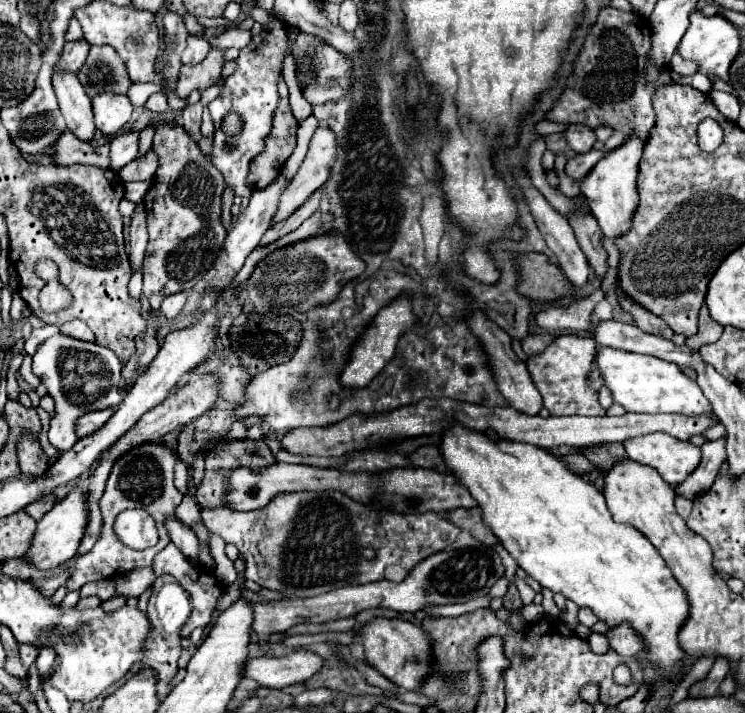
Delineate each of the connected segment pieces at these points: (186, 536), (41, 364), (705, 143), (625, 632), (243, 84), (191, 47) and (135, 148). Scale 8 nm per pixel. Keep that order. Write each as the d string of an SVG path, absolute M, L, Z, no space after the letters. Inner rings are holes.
M169 519L167 523L171 541L181 549L181 553L195 565L199 565L199 539L197 535L191 531L191 527L187 527L185 523L177 521L177 519Z
M61 333L49 337L45 343L41 343L41 345L37 347L37 351L35 351L35 355L33 355L33 373L41 377L41 383L47 387L49 395L55 399L55 415L51 417L51 429L49 429L49 441L51 441L51 445L55 445L59 451L67 451L67 449L71 449L71 447L77 443L77 439L79 439L77 433L75 433L75 425L77 425L77 419L79 419L79 417L83 417L85 413L91 413L91 411L101 411L101 409L107 409L107 407L117 405L117 393L123 393L123 391L117 391L117 387L119 387L119 379L121 379L121 367L123 367L121 361L119 361L109 349L105 349L105 347L101 347L101 345L97 345L97 343L77 341L77 339L67 337L67 335L61 335Z
M707 118L698 125L698 145L701 150L711 153L723 141L723 130L717 121Z
M622 624L616 629L614 628L613 631L609 632L612 632L610 634L606 633L609 646L617 651L617 653L619 653L621 656L635 656L639 652L646 650L640 636L638 636L628 624ZM611 635L614 635L614 638L612 638Z
M271 19L271 23L263 25L263 31L251 39L251 43L247 47L241 49L239 57L237 57L237 65L239 69L225 81L225 89L223 93L211 101L207 105L213 121L215 121L215 147L211 153L211 163L225 173L225 181L229 187L235 189L235 195L239 197L251 197L251 191L245 185L245 177L249 173L249 163L251 159L261 153L261 149L265 147L265 137L269 135L271 129L271 121L273 114L279 103L278 83L283 73L283 61L285 61L285 53L289 41L287 41L287 27L279 21L279 19ZM229 111L237 111L243 119L243 133L237 137L229 137L223 135L221 131L221 121L225 117L225 113Z
M191 35L187 39L187 49L181 55L183 65L197 65L197 63L201 63L207 57L209 49L211 49L211 45L203 37L193 37Z
M127 131L115 135L111 141L111 169L117 171L139 153L139 131Z

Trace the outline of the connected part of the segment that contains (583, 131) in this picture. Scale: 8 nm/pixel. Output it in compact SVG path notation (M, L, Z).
M577 123L567 125L565 131L563 131L563 137L567 139L569 147L571 147L573 151L577 151L577 153L587 153L587 151L593 147L593 143L595 143L593 131L591 131L589 127L577 125Z

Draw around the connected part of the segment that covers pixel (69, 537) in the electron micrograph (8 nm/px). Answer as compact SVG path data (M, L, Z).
M77 485L65 499L57 501L57 505L53 505L53 509L49 513L45 513L45 517L37 523L35 539L27 551L29 561L37 569L51 569L51 567L57 567L57 565L73 559L81 545L81 537L85 535L87 523L89 523L89 517L87 517L87 505L85 505L85 489L81 489Z

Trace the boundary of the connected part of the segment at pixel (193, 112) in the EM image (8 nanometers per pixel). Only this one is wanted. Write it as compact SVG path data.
M195 103L195 105L187 105L181 113L181 119L183 119L183 127L185 131L193 137L193 139L199 139L199 125L201 125L201 111L203 111L203 105L201 103Z

